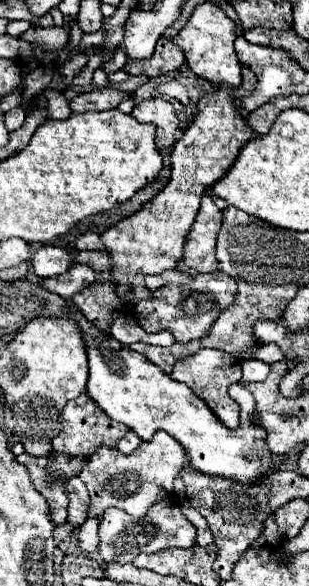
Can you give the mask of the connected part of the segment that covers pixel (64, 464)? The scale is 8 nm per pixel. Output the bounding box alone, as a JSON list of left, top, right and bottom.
[16,452,86,526]

